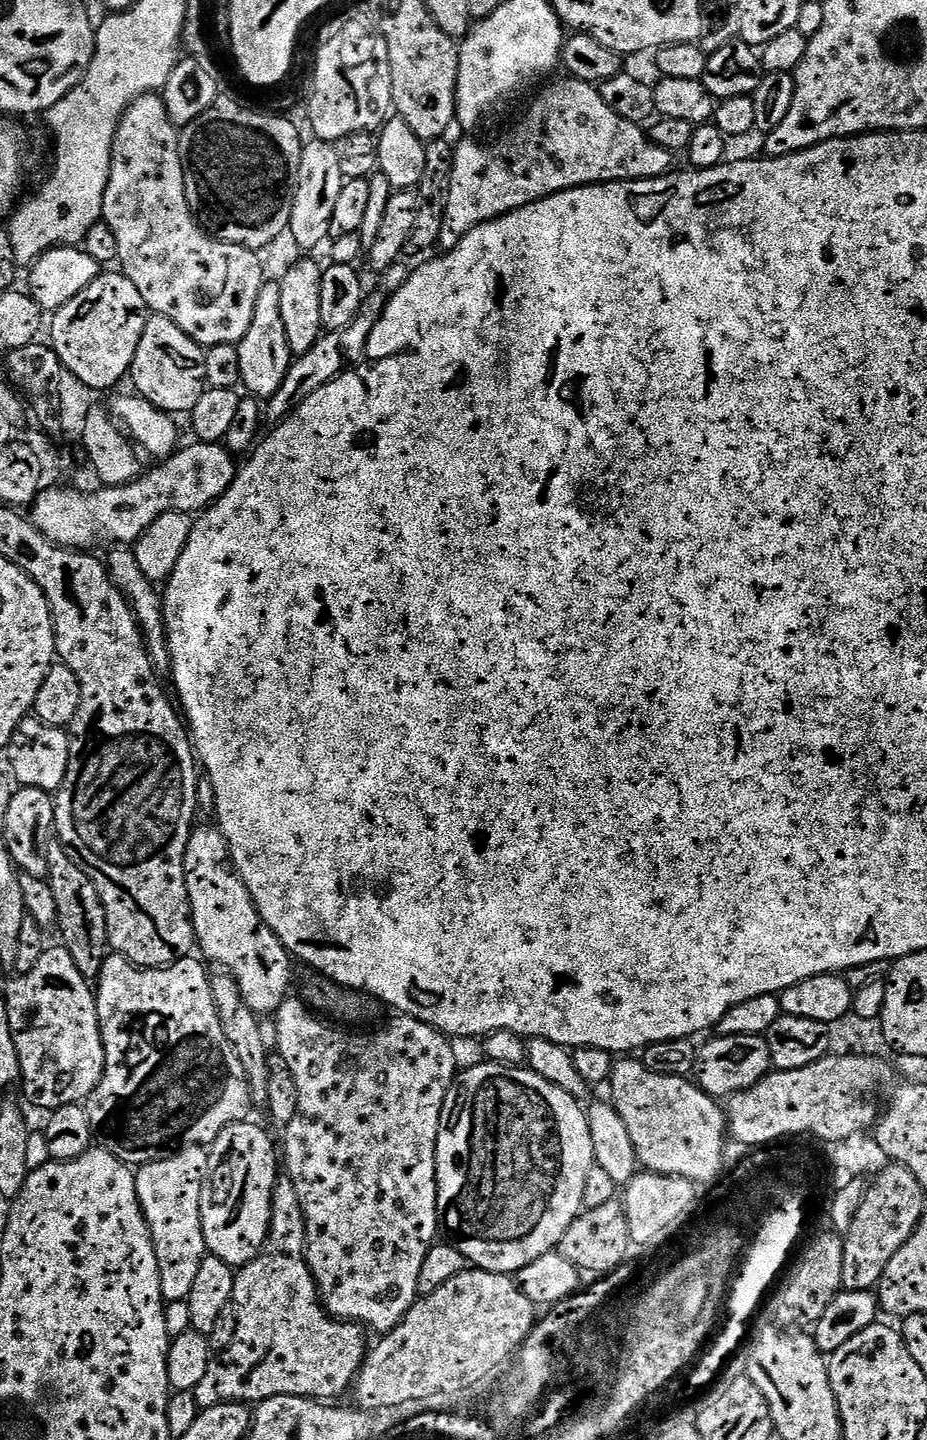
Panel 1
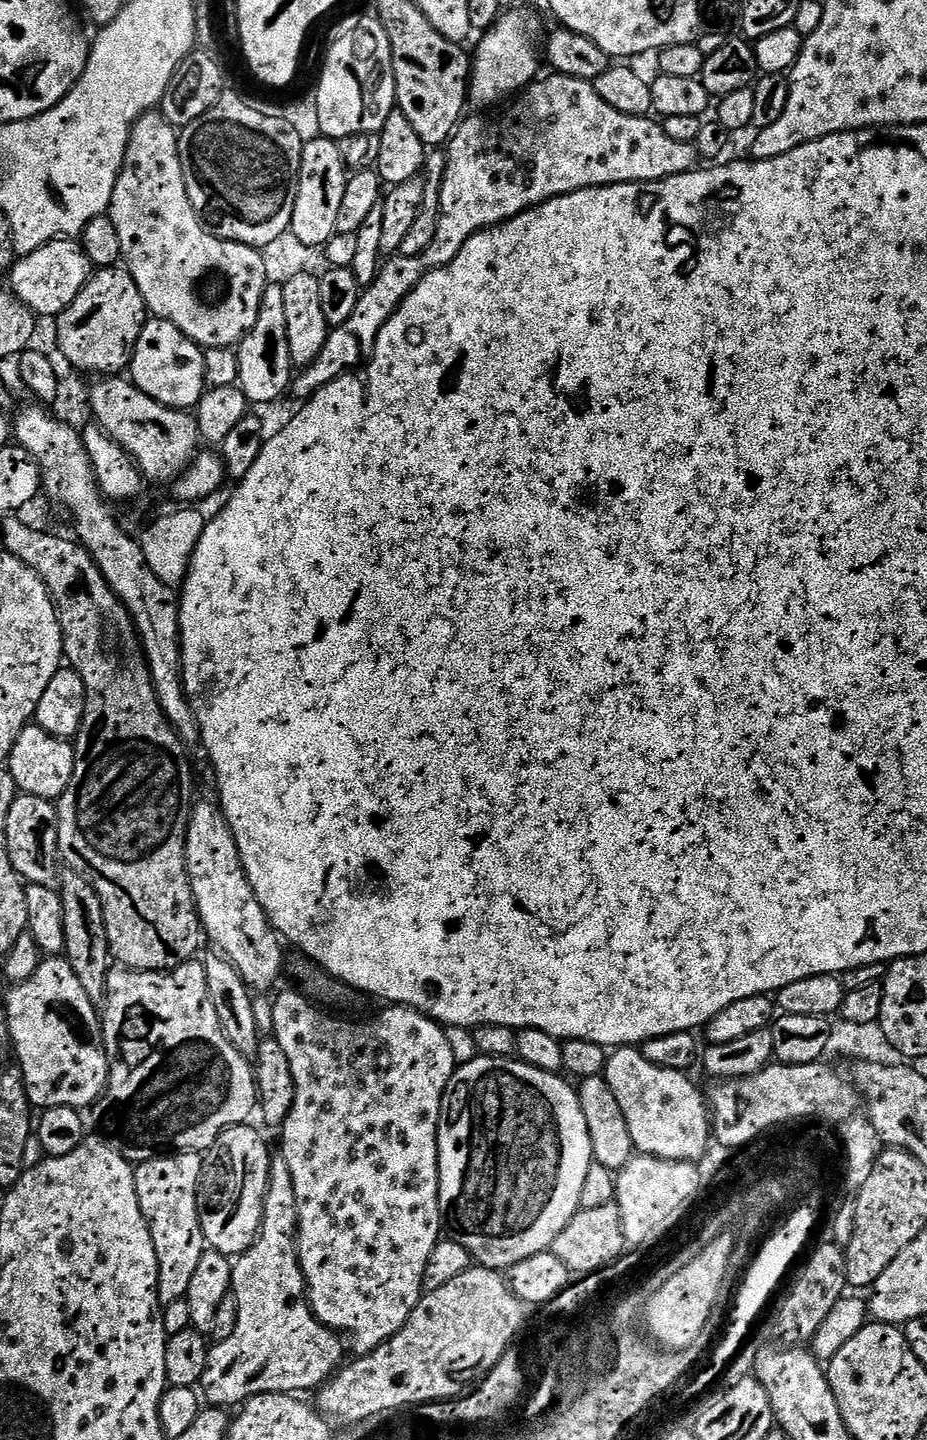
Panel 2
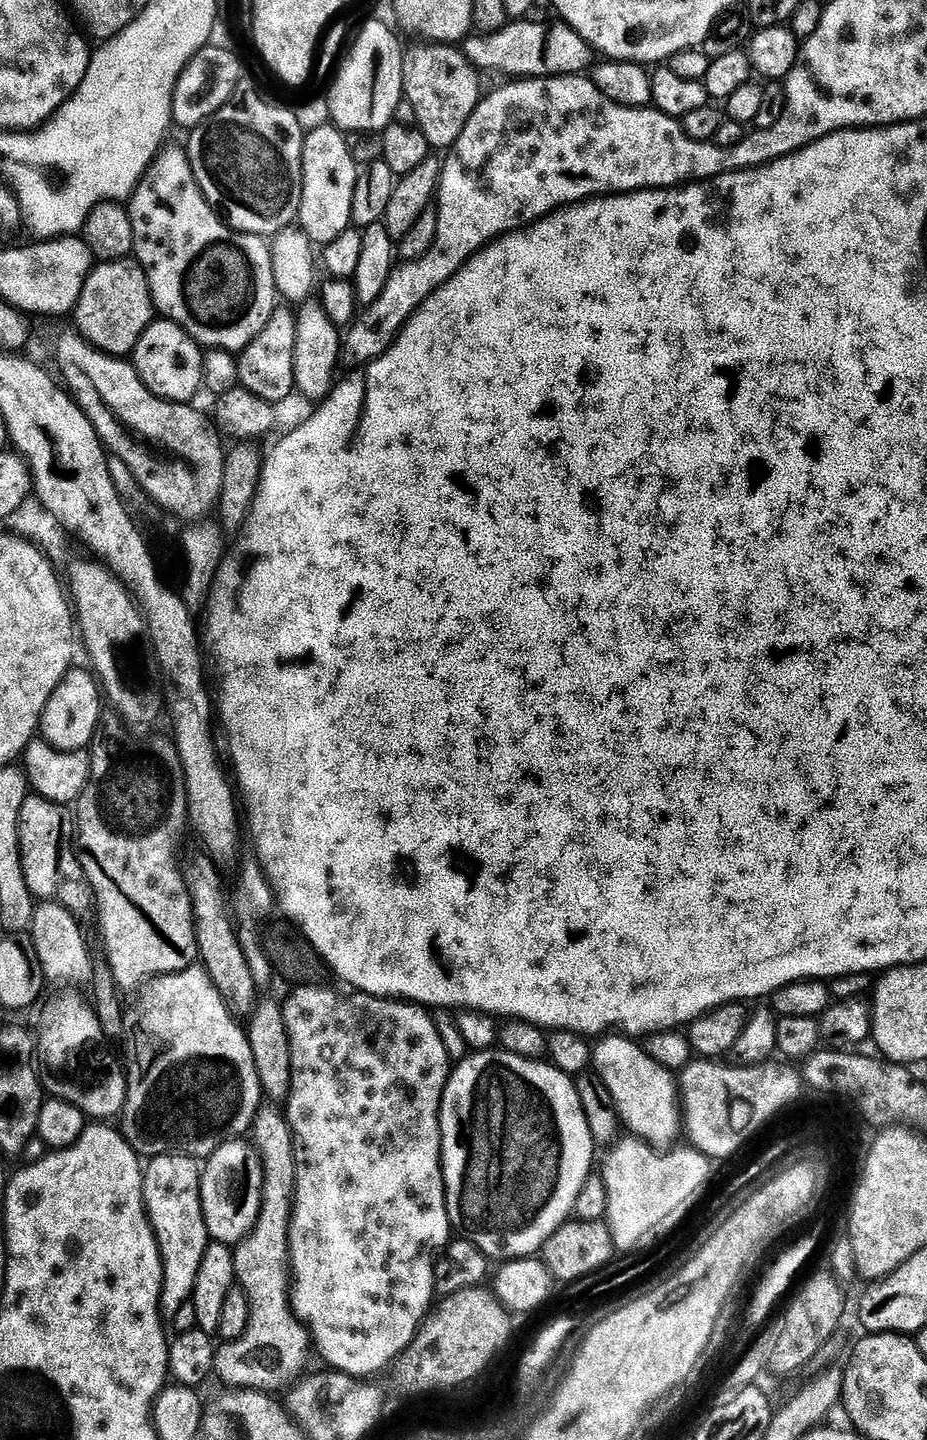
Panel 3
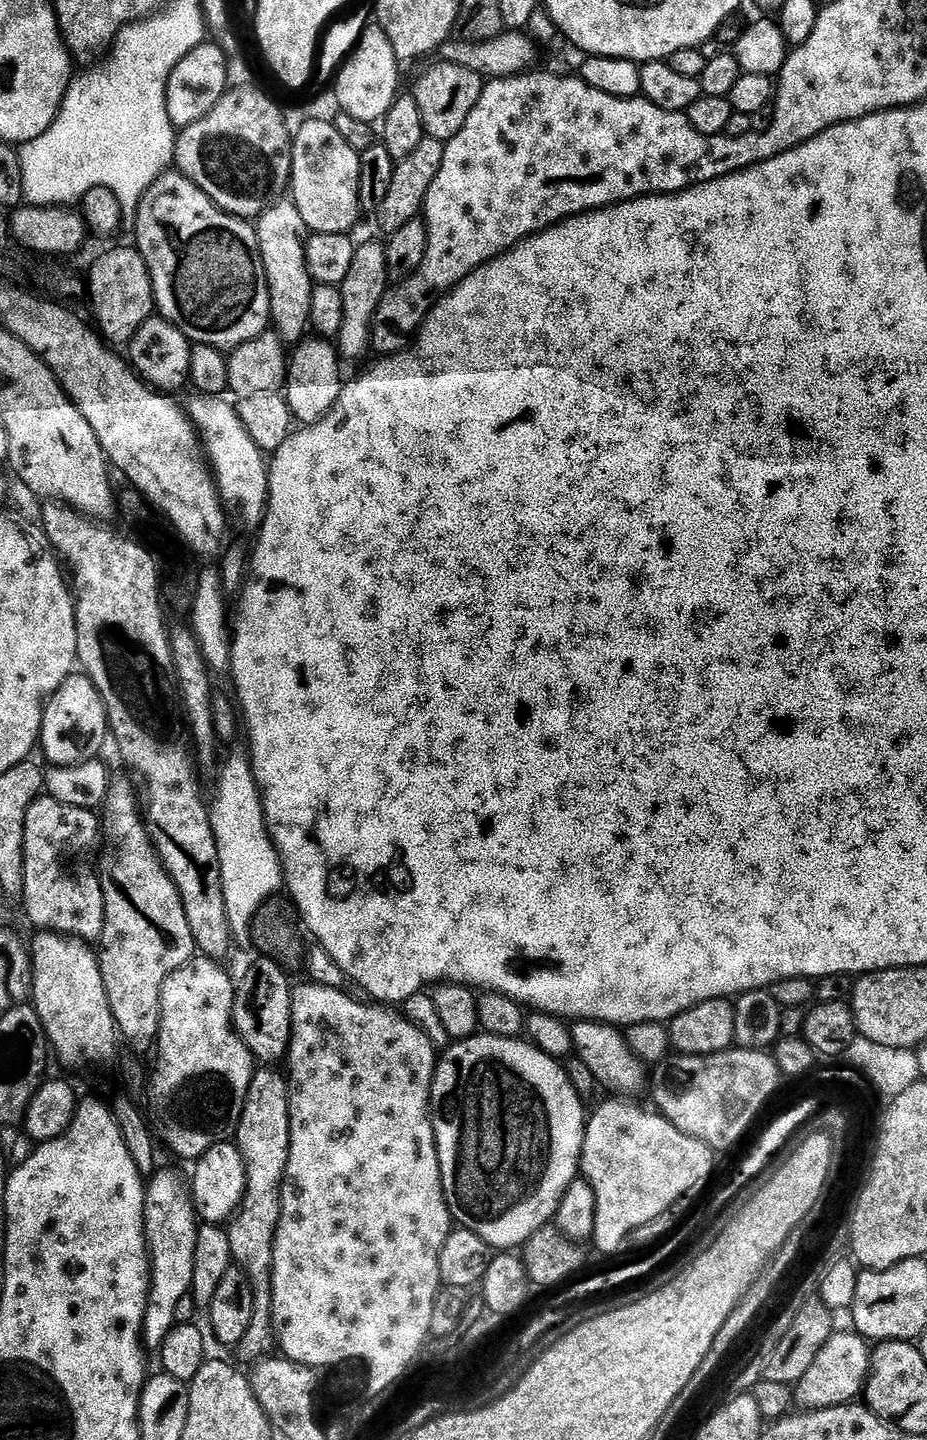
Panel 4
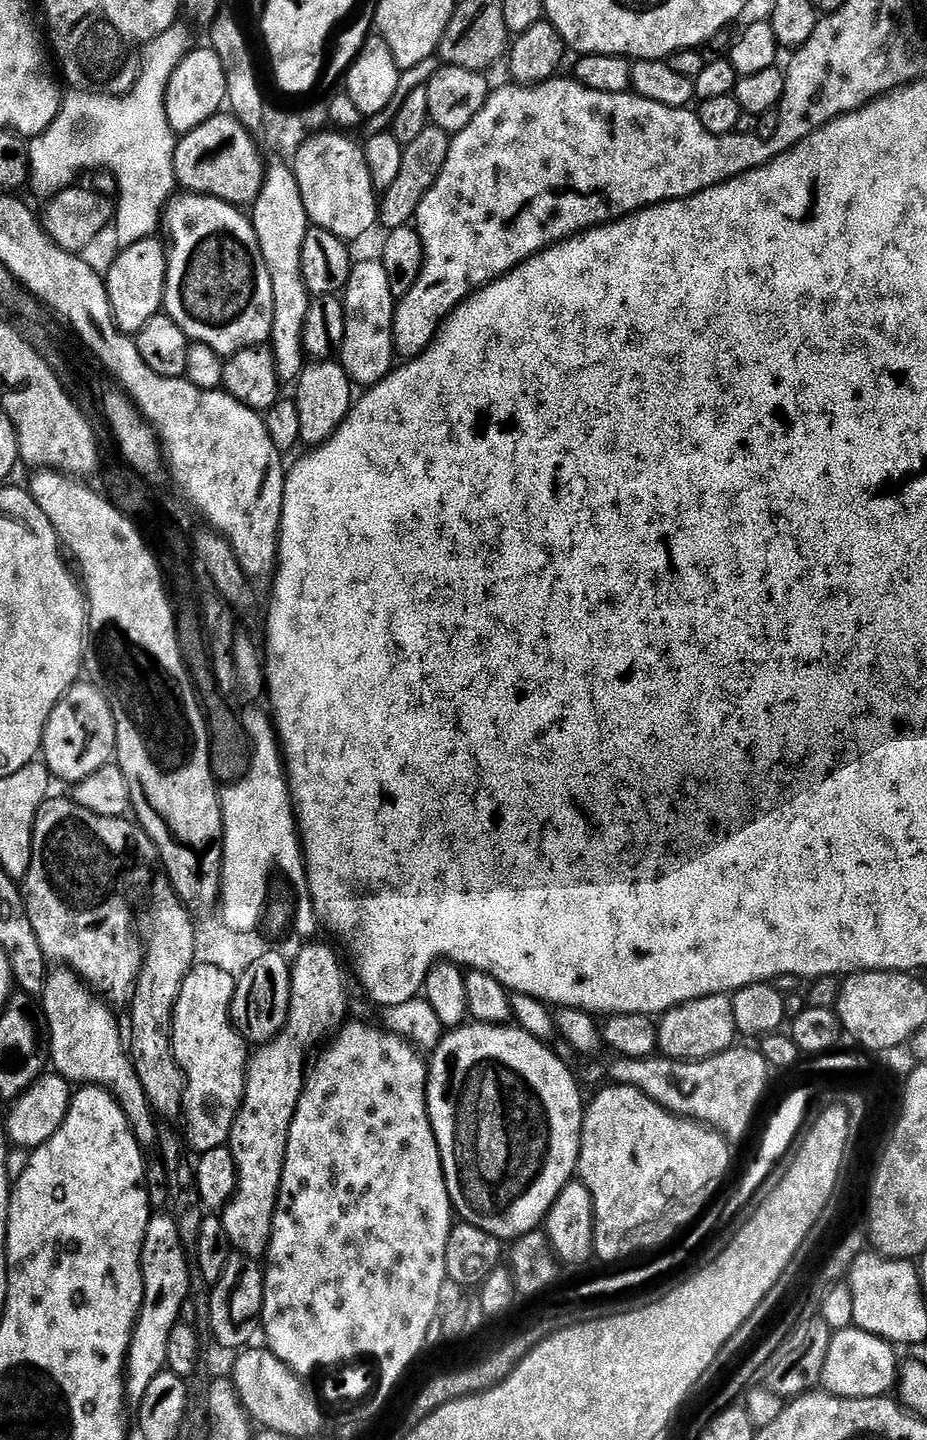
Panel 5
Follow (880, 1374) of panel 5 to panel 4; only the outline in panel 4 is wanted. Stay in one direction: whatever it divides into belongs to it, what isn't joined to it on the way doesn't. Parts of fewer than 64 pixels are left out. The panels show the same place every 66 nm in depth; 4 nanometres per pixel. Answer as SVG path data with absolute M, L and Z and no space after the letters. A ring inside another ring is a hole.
M834 1331L811 1363L810 1370L795 1383L795 1403L801 1409L833 1408L851 1404L863 1393L864 1385L868 1382L868 1373L872 1371L870 1344L855 1331L847 1331Z

